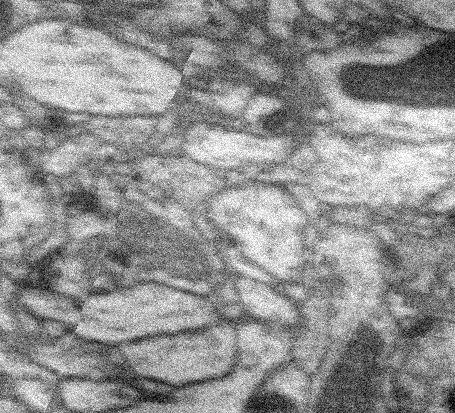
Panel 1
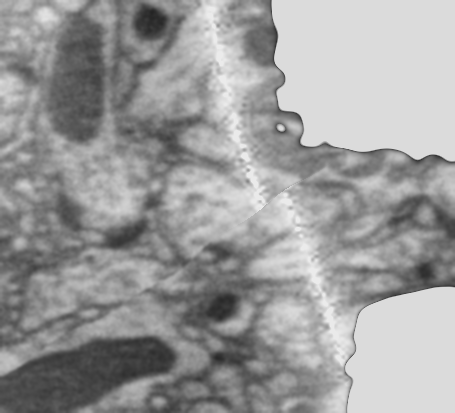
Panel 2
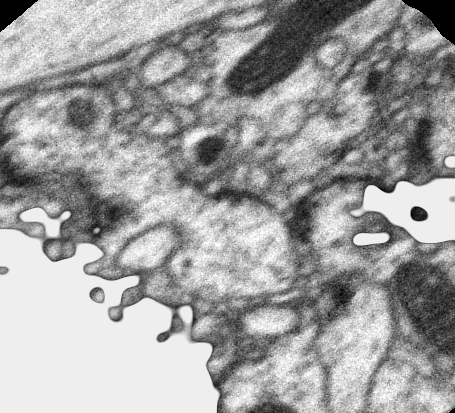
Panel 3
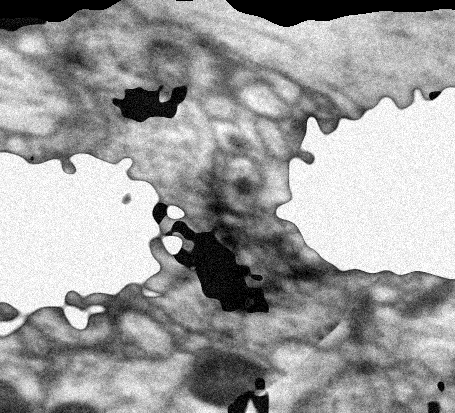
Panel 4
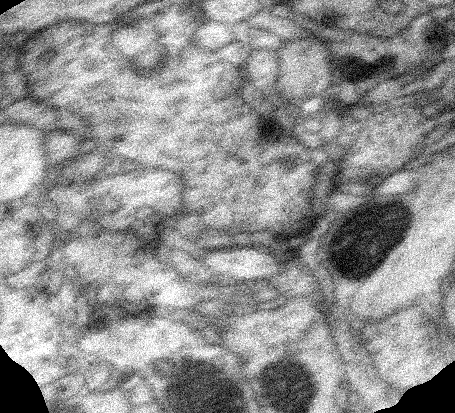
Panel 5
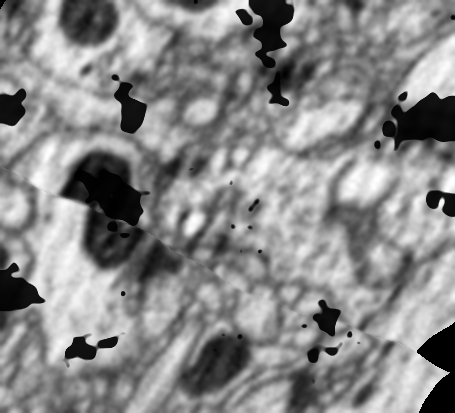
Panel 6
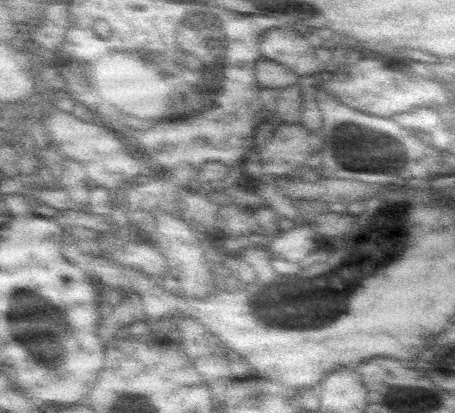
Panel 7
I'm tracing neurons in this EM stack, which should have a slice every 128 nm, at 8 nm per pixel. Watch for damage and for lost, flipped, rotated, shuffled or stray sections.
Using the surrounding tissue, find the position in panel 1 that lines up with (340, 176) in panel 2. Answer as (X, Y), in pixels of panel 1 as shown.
(139, 203)

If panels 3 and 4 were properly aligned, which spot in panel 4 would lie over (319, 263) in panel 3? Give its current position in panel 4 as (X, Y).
(237, 344)

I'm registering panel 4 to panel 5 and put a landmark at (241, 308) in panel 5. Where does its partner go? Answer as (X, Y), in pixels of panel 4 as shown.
(87, 352)

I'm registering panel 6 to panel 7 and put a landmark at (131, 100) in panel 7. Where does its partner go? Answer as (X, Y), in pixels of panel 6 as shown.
(354, 171)

